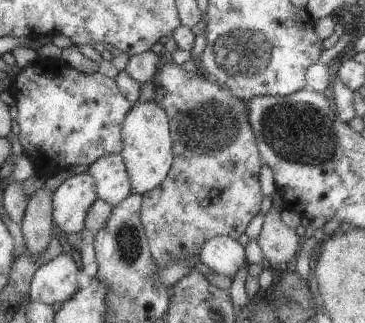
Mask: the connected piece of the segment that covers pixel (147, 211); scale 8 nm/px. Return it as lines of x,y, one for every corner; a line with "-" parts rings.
171,60
154,74
155,102
167,114
174,162
167,177
149,193
142,195
140,222
154,264
165,269
174,261
199,257
201,246
215,236
237,239
247,224
259,213
263,195
259,187
259,170
263,164
247,119
245,101
232,96
200,72
185,72

